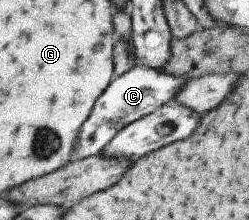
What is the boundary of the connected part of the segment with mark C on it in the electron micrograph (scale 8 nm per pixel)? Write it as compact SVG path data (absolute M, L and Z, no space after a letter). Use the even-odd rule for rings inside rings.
M141 64L115 77L104 94L95 102L86 123L80 127L78 141L72 151L72 160L100 154L106 145L116 137L118 131L170 103L176 97L176 93L184 87L184 83L186 83L186 79L182 79L182 77L172 77L172 75L166 75L166 73Z

